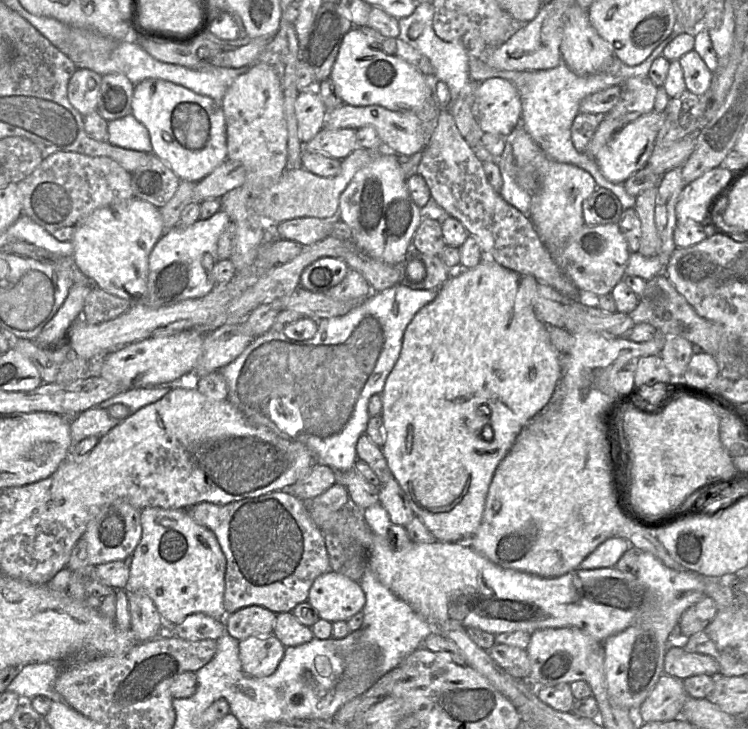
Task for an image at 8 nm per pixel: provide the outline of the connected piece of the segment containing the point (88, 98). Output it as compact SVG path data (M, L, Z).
M78 68L71 76L67 96L71 105L86 116L97 111L102 76L91 69Z

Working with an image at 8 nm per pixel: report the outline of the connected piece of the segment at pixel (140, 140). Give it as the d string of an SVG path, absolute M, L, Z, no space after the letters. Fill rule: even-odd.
M132 114L108 121L107 142L129 150L153 153L148 129Z

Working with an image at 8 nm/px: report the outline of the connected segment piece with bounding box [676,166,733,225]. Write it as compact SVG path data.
M718 166L687 184L676 205L677 220L711 225L715 201L730 183L732 175L729 169Z

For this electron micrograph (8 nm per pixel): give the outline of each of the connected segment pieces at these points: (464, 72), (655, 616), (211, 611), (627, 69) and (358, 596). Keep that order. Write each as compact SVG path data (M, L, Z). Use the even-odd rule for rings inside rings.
M432 2L417 4L411 15L399 19L400 33L398 38L408 43L429 59L434 69L435 79L447 84L451 93L451 98L455 101L463 88L471 82L469 75L470 57L468 56L461 39L453 42L446 42L436 35L433 28L433 17L434 6ZM415 23L420 23L422 25L422 32L416 39L412 40L410 39L408 32Z
M638 551L636 576L646 589L646 600L628 628L603 642L609 696L616 705L631 710L641 707L664 674L665 656L683 613L706 596L701 575L671 569L649 552Z
M145 508L141 511L142 535L132 554L126 592L148 595L167 625L176 625L195 614L205 614L225 620L224 608L226 558L215 534L198 524L187 509Z
M675 23L672 33L639 65L626 65L614 55L611 64L606 69L594 74L578 75L562 62L549 70L501 71L498 77L508 79L516 86L522 102L521 125L547 157L557 162L573 164L586 170L594 177L598 187L607 188L618 197L623 210L634 208L637 197L629 195L622 183L614 183L607 180L595 159L587 153L578 152L574 147L571 139L572 123L579 113L581 102L587 96L613 85L621 85L630 77L648 76L652 63L663 54L664 48L675 37L686 31L680 23Z
M329 570L313 581L308 601L320 618L334 623L348 621L362 611L366 597L360 582Z

